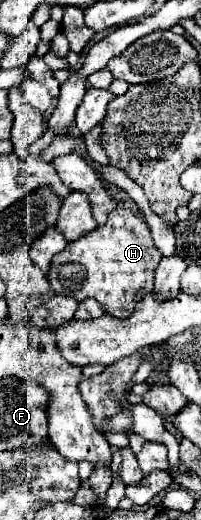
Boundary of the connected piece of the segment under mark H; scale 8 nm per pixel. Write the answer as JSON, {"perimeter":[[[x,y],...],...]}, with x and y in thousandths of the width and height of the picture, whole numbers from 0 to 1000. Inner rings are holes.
{"perimeter":[[[587,396],[547,408],[547,419],[527,423],[517,435],[488,435],[478,442],[398,454],[368,465],[338,465],[328,477],[259,496],[259,508],[249,508],[249,519],[229,531],[239,531],[249,550],[279,562],[299,562],[308,569],[358,569],[388,581],[428,577],[428,573],[468,573],[517,588],[517,596],[537,604],[557,604],[577,612],[637,612],[657,604],[677,581],[697,581],[726,565],[756,562],[766,519],[776,519],[796,500],[806,500],[806,488],[766,473],[746,442],[736,442],[726,427],[706,423],[706,415],[667,412],[637,400]]]}

